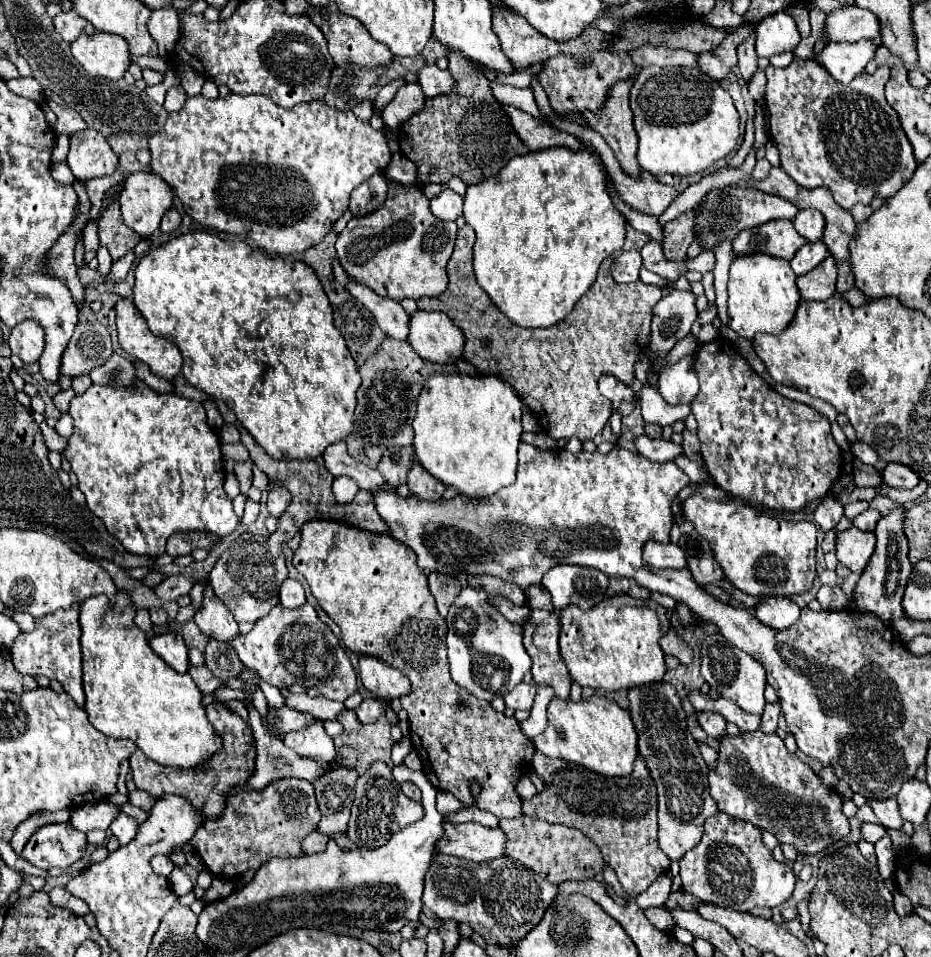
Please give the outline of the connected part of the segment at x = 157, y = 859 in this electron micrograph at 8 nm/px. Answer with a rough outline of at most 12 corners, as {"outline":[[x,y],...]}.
{"outline":[[155,855],[151,867],[161,877],[169,877],[173,863],[167,855]]}

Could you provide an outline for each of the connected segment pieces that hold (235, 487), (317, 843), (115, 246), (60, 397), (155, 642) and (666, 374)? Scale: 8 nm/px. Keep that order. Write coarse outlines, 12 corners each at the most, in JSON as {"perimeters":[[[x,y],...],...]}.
{"perimeters":[[[233,473],[225,476],[225,491],[231,499],[240,494],[237,477]],[[313,831],[301,841],[307,855],[325,851],[327,835]],[[111,197],[97,221],[99,245],[121,259],[139,241],[123,225],[119,197]],[[73,389],[59,391],[53,403],[61,413],[67,413]],[[181,633],[151,637],[151,649],[177,673],[189,669]],[[693,357],[659,373],[657,391],[669,405],[691,403],[699,381]]]}

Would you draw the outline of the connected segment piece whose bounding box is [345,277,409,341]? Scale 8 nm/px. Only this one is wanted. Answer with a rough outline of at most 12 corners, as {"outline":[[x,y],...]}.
{"outline":[[349,277],[345,289],[393,339],[407,339],[409,315]]}

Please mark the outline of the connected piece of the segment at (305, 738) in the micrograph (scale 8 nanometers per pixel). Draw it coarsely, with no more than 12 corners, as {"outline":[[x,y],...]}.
{"outline":[[323,721],[291,731],[281,741],[299,757],[329,769],[337,759]]}

